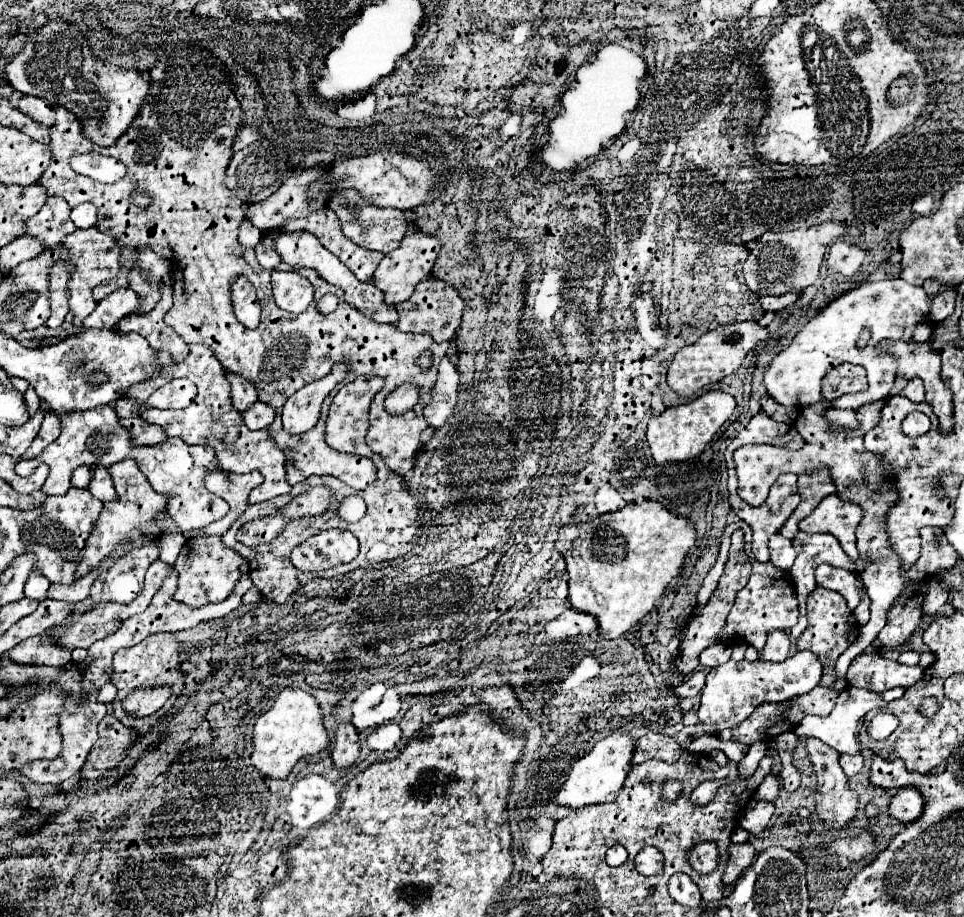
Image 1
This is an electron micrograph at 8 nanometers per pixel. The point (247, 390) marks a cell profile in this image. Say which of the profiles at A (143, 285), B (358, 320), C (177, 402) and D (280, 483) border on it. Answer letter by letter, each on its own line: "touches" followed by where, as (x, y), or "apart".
A: apart
B: touches (246, 379)
C: apart
D: touches (230, 394)

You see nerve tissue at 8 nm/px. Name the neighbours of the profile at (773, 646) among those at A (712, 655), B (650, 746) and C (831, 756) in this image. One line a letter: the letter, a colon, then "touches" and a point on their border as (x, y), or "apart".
A: apart
B: apart
C: apart

